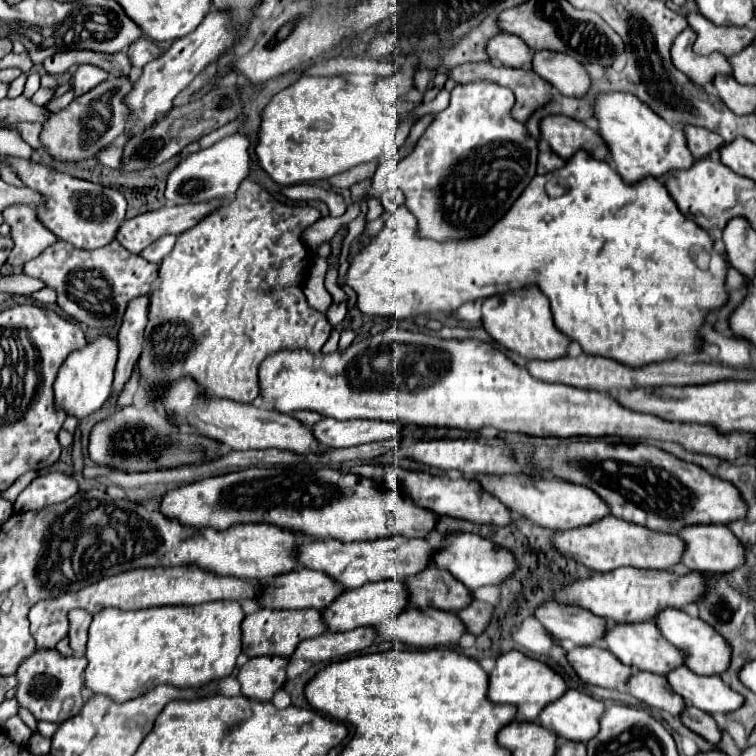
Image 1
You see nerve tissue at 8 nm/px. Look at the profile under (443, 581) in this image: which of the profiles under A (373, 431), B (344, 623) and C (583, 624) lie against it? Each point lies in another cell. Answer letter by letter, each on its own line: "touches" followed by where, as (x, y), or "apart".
A: apart
B: touches (408, 592)
C: apart

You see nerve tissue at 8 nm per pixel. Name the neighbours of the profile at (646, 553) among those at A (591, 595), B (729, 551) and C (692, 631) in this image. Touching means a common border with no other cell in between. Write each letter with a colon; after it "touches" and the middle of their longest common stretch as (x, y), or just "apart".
A: touches (635, 567)
B: touches (684, 549)
C: apart

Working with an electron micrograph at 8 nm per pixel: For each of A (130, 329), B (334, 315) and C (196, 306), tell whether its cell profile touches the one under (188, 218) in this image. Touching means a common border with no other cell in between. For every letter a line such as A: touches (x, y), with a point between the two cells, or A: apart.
A: apart
B: apart
C: touches (202, 219)

